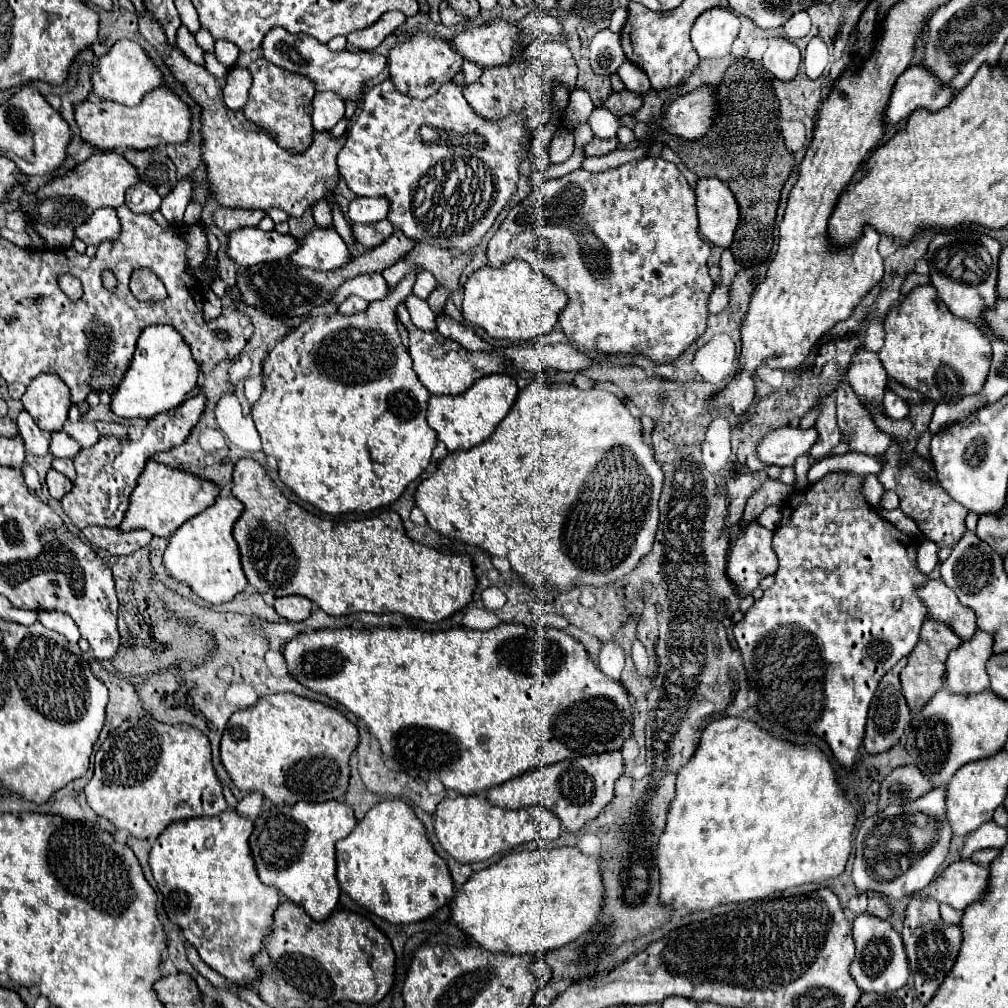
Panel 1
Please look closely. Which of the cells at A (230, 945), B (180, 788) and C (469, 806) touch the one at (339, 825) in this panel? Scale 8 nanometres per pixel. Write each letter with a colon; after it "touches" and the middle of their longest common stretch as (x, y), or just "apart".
A: touches (255, 865)
B: apart
C: apart

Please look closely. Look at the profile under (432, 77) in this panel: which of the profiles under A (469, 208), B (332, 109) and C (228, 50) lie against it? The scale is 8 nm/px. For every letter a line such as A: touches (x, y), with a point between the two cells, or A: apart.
A: touches (411, 95)
B: apart
C: apart

